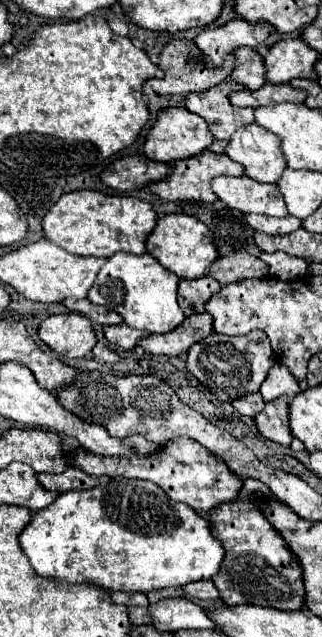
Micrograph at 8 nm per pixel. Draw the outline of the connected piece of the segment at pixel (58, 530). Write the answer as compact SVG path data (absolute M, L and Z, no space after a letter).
M114 477L110 483L102 483L90 491L68 491L58 495L52 505L40 509L32 517L18 541L38 575L64 583L96 583L106 591L148 593L212 579L224 557L224 547L212 537L212 529L208 529L208 519L188 505L172 501L158 485L126 477Z

